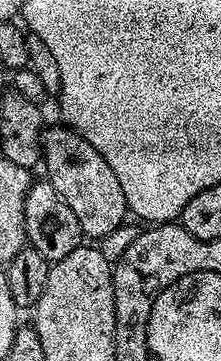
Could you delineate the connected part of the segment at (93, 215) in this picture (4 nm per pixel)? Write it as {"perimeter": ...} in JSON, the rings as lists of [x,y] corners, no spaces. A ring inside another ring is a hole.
{"perimeter":[[[58,123],[55,129],[47,128],[43,132],[41,164],[46,165],[45,180],[50,181],[60,198],[71,207],[87,238],[101,239],[110,235],[127,220],[128,210],[124,190],[120,188],[120,182],[116,179],[116,171],[112,171],[112,167],[108,167],[108,163],[104,163],[104,155],[100,155],[100,151],[96,151],[96,147],[92,147],[92,143],[88,143],[88,139],[81,137],[75,129]]]}

